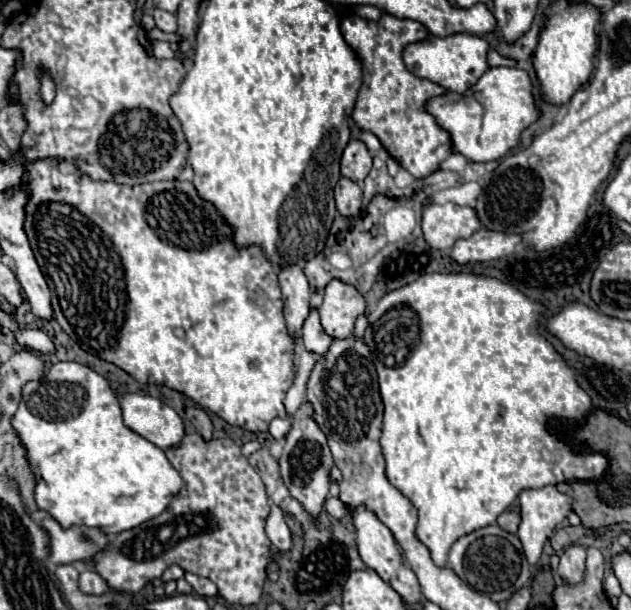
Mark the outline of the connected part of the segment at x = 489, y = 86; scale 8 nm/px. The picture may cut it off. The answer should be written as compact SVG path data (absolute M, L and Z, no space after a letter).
M492 67L466 93L434 97L426 103L426 109L436 117L438 125L450 133L454 151L478 163L504 157L512 147L520 145L522 131L540 119L530 75L518 67Z

